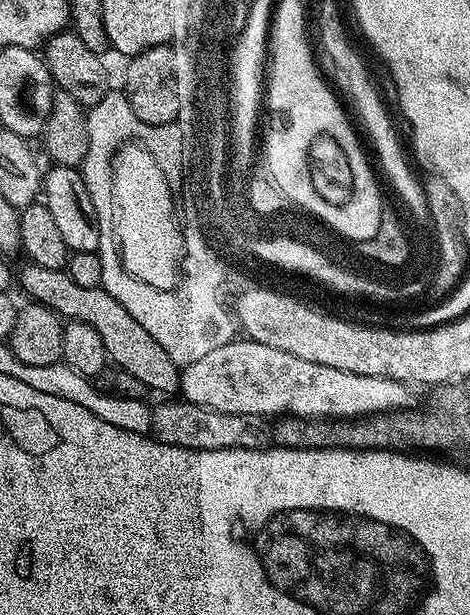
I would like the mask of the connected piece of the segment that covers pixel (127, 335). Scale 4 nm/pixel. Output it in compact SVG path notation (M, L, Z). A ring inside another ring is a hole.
M30 261L24 262L19 271L19 287L28 296L28 300L37 302L43 307L67 321L88 323L101 335L101 345L105 345L108 360L120 371L133 373L140 381L145 381L148 392L160 391L163 397L171 397L179 391L179 364L153 341L153 337L137 319L115 297L104 291L102 286L85 288L74 283L66 270L41 269L41 265Z

